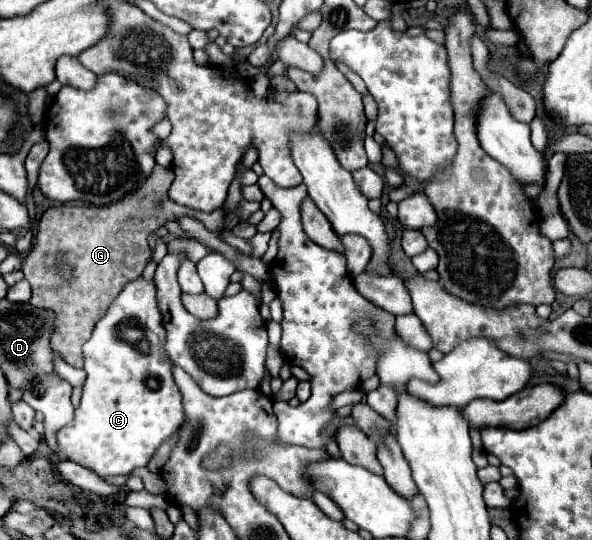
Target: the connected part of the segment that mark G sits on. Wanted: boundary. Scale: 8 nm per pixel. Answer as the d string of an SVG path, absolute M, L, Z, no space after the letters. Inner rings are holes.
M156 164L150 180L146 180L134 194L108 204L108 206L54 206L48 208L40 222L38 222L38 234L36 234L36 246L32 246L30 254L24 258L22 272L24 278L32 286L32 304L38 308L48 308L56 314L54 320L54 336L52 336L52 350L60 352L60 356L76 368L82 368L82 344L90 338L90 332L94 330L94 324L106 314L106 308L116 300L118 292L122 292L126 282L136 280L142 276L144 266L148 264L152 250L148 248L148 234L154 232L156 228L164 226L168 220L178 220L182 214L188 214L196 220L200 220L210 232L218 232L224 228L224 212L216 210L212 214L202 214L194 212L190 208L178 206L168 198L168 188L174 182L174 172L172 168ZM58 262L66 262L74 268L74 278L64 280L56 268Z

